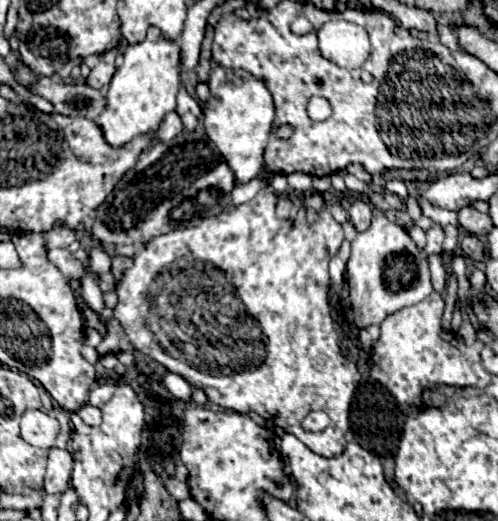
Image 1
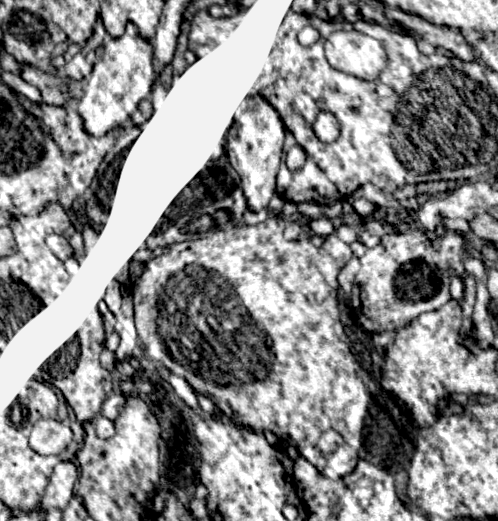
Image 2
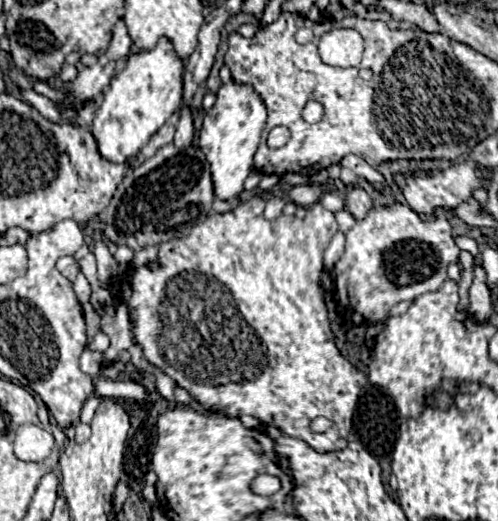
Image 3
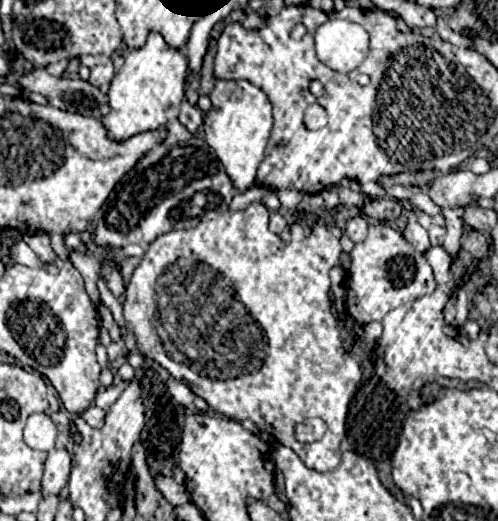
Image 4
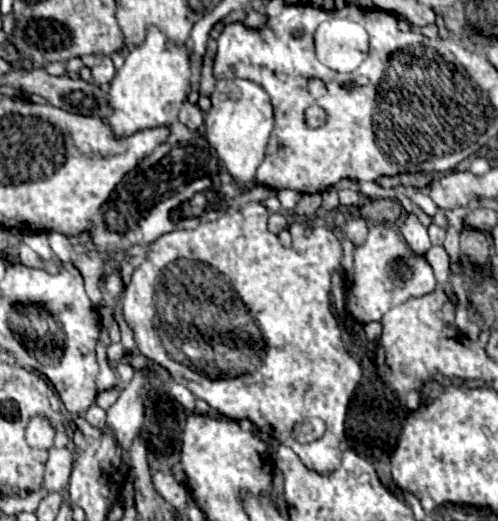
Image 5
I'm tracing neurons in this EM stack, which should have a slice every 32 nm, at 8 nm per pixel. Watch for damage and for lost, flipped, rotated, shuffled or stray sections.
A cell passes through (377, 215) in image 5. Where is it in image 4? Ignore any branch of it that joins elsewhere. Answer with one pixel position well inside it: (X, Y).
(387, 209)

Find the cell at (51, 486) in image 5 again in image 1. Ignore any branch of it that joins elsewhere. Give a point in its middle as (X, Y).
(58, 470)

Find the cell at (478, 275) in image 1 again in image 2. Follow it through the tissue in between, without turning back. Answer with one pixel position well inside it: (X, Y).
(495, 285)

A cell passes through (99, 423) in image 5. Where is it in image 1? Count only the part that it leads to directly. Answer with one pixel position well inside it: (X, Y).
(92, 417)

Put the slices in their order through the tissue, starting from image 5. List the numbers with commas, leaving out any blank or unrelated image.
5, 4, 1, 2, 3

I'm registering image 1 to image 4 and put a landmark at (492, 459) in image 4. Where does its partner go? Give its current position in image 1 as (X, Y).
(493, 465)

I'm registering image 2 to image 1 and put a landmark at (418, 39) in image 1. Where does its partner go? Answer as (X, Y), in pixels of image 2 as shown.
(446, 58)

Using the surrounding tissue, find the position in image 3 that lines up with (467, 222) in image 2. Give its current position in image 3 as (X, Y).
(456, 208)

